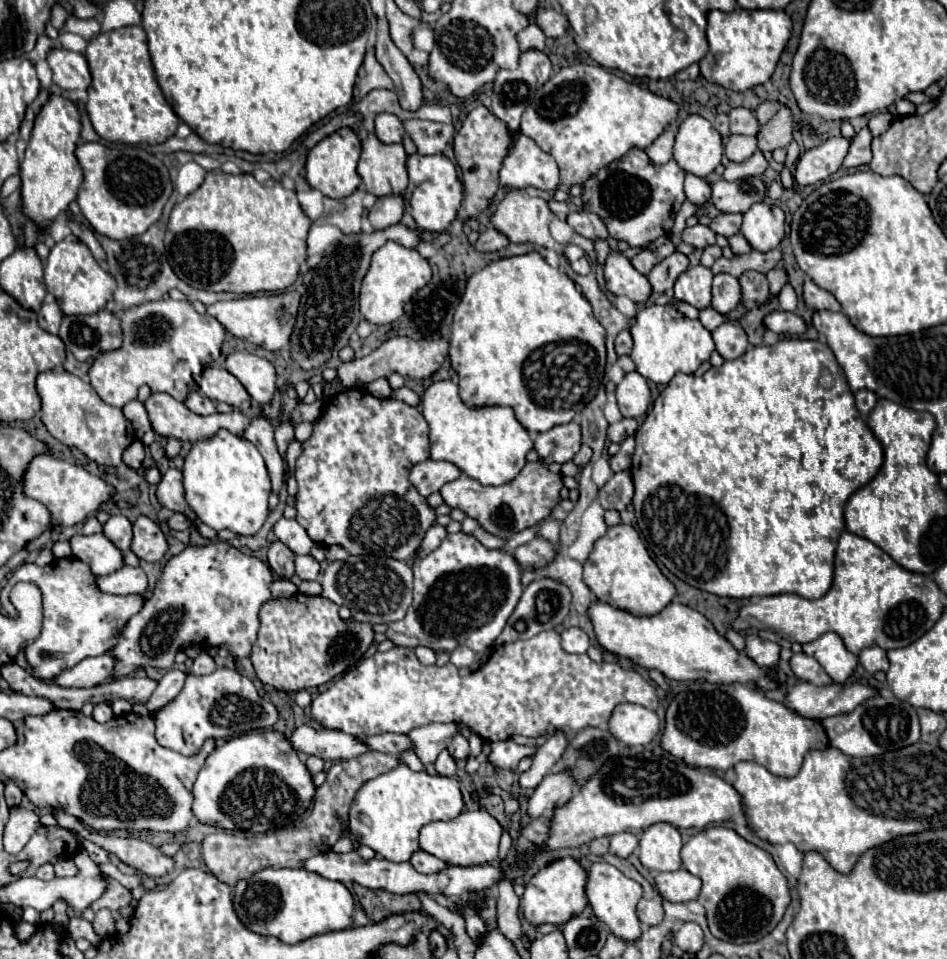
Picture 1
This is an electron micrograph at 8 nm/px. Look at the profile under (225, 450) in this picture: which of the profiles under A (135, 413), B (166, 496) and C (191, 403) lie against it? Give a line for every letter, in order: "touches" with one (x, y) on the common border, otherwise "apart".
A: apart
B: touches (184, 495)
C: apart

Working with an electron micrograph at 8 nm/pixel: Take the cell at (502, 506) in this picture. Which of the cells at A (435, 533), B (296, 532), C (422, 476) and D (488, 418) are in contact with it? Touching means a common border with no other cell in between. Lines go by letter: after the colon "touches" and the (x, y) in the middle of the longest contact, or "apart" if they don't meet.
A: apart
B: apart
C: touches (448, 481)
D: touches (494, 485)

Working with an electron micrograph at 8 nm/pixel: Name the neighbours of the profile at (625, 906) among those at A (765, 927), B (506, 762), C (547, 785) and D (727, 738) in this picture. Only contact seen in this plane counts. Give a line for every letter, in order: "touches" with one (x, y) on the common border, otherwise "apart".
A: apart
B: apart
C: apart
D: apart

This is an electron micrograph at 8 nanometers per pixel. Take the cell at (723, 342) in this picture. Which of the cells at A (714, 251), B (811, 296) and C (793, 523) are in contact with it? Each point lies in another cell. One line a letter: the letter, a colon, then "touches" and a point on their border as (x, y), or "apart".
A: apart
B: apart
C: touches (737, 356)

